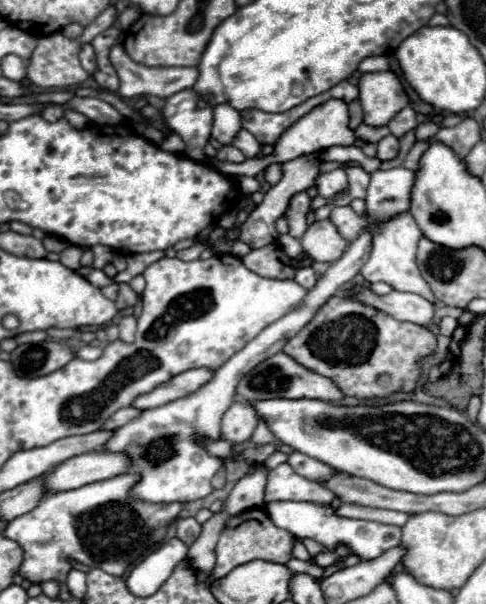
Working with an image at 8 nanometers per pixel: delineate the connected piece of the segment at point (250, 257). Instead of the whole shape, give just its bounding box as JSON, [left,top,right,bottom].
[243,244,313,280]

